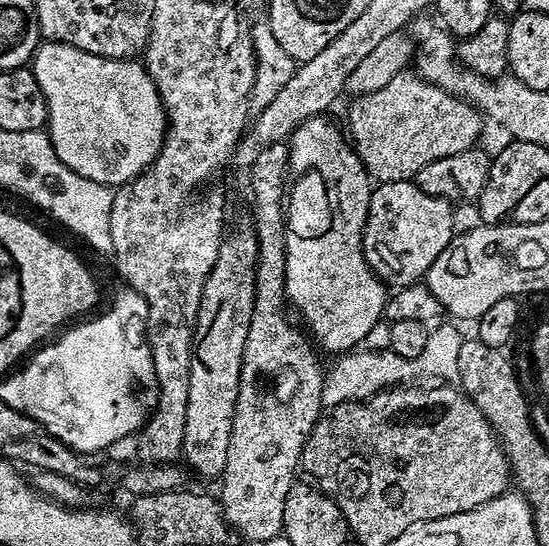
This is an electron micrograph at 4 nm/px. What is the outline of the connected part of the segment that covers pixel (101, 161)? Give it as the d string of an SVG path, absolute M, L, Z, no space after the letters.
M46 40L34 51L32 71L46 99L50 141L60 162L64 162L68 170L84 178L92 178L92 182L121 186L135 180L154 163L166 137L166 108L154 79L137 59L113 60L88 54L58 40Z

